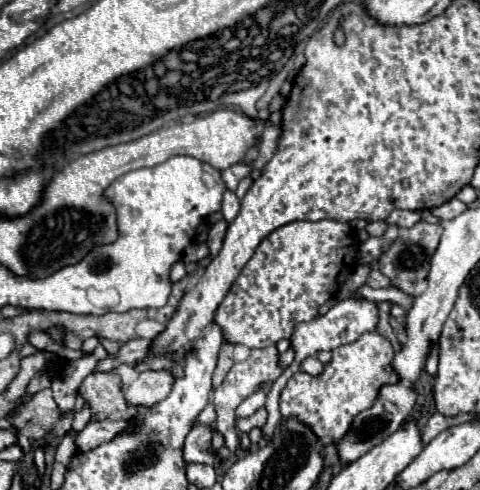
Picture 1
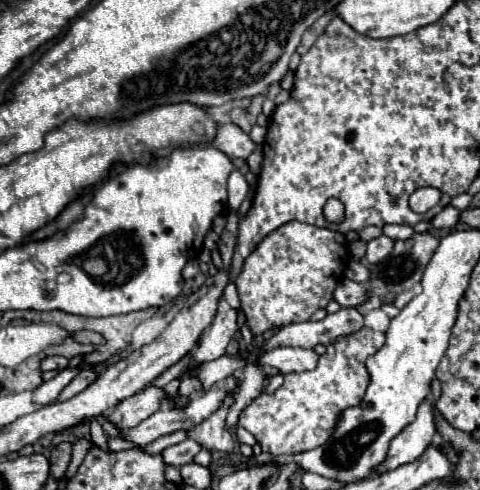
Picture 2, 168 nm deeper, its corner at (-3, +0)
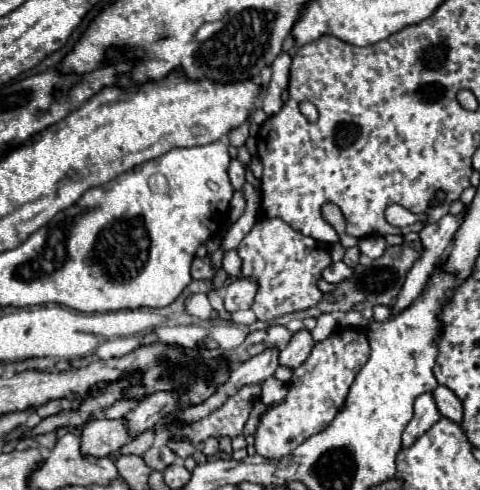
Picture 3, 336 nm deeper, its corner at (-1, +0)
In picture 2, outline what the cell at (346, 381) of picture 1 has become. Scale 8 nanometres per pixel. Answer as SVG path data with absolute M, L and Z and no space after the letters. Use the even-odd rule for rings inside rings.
M361 328L357 334L337 338L337 342L329 344L327 352L319 356L315 370L285 374L285 382L279 390L273 394L263 392L257 400L253 400L253 404L243 410L239 426L255 436L263 452L271 452L275 456L295 454L325 444L333 434L339 412L361 402L369 384L365 358L373 356L383 344L385 334L371 328Z

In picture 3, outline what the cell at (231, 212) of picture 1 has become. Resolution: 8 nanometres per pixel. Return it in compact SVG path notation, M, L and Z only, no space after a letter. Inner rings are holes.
M237 158L231 160L231 166L229 166L229 178L231 178L233 190L239 192L239 190L243 188L243 184L245 184L245 168L243 168L243 164L241 164Z

